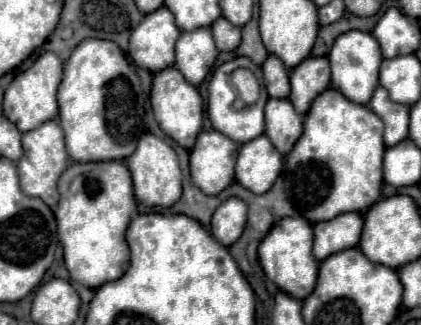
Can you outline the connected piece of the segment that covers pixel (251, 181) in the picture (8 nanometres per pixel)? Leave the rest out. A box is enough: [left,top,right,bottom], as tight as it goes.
[236,136,282,194]

